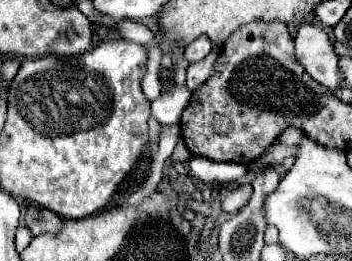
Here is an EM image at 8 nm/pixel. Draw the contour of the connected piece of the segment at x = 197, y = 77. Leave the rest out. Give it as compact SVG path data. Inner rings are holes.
M213 48L207 58L203 58L201 62L191 64L191 66L187 68L187 86L189 86L191 92L193 92L195 88L199 88L199 86L213 74L213 68L215 68L217 58L219 58L219 52L217 52L217 48Z

